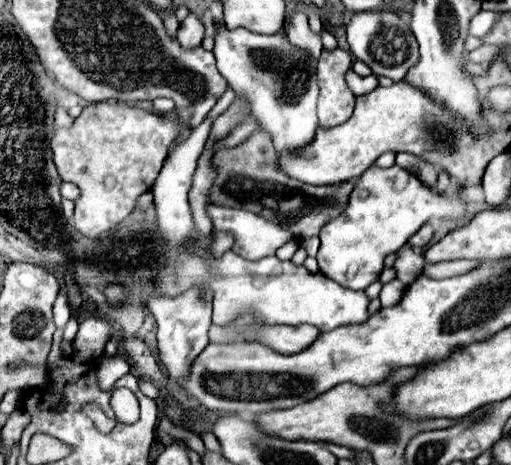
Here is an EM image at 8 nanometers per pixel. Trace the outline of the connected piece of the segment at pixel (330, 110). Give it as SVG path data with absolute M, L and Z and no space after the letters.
M323 50L317 66L317 84L319 84L319 104L317 116L321 128L333 128L349 120L355 96L345 82L345 74L351 68L351 54L345 50Z

